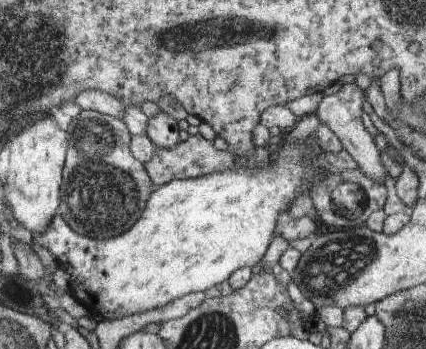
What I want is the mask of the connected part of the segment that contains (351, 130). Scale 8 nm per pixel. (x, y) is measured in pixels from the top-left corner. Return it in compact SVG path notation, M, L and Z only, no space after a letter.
M345 85L343 89L337 90L334 88L326 94L317 108L317 117L319 121L327 125L341 141L343 149L349 153L352 158L359 163L361 171L371 177L373 181L383 182L383 179L389 175L383 161L381 161L381 153L375 145L375 138L371 137L371 133L365 129L363 125L363 101L365 101L365 92L359 85Z

